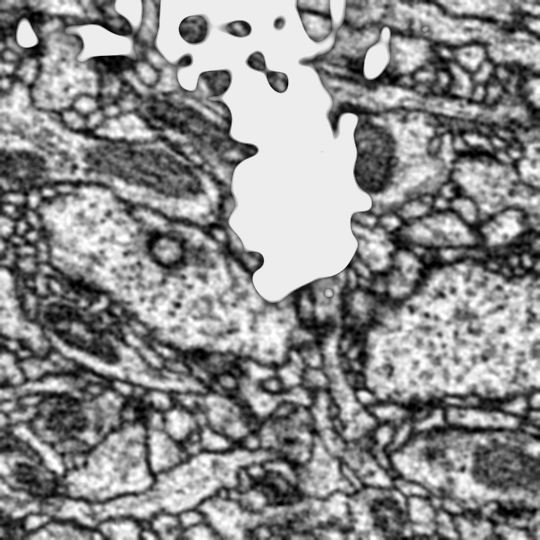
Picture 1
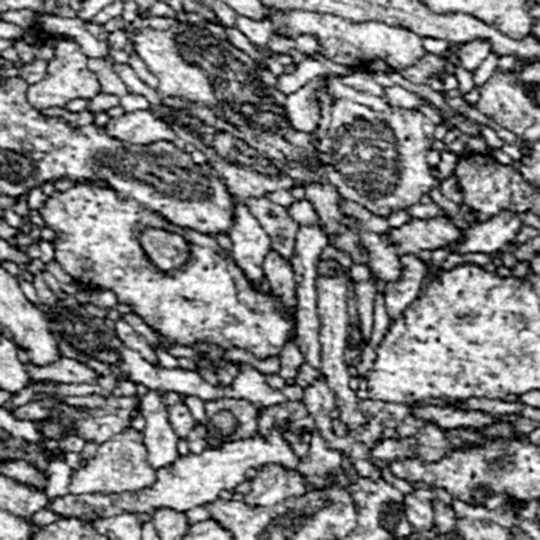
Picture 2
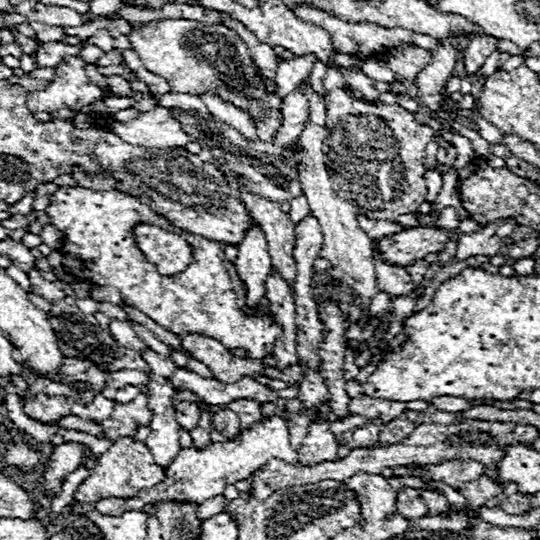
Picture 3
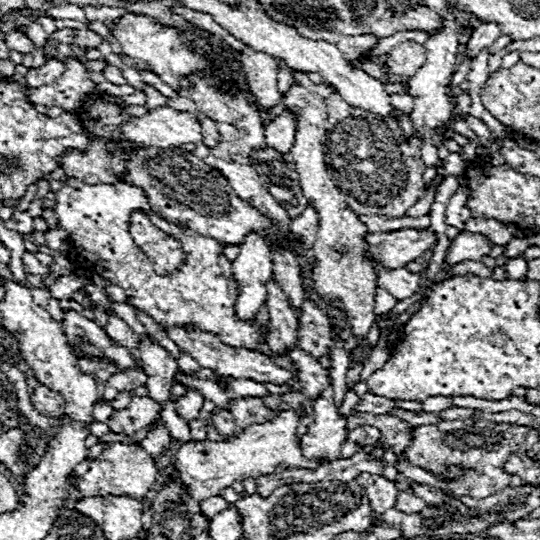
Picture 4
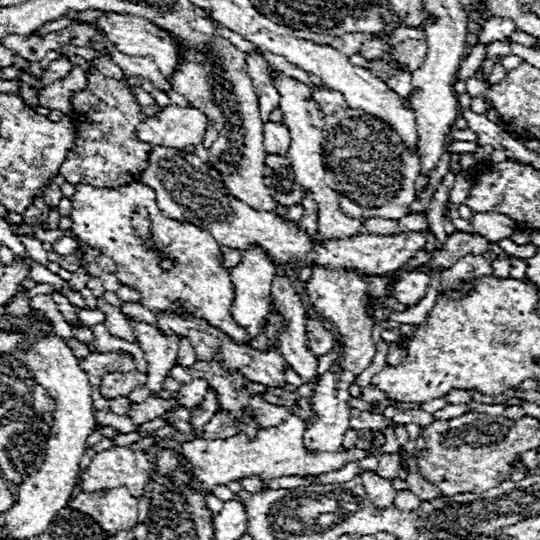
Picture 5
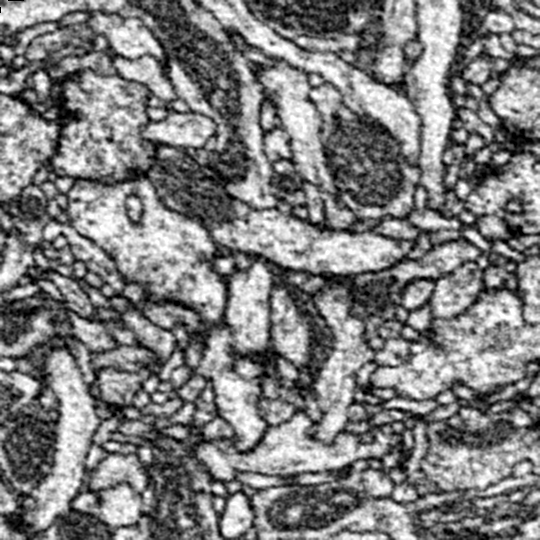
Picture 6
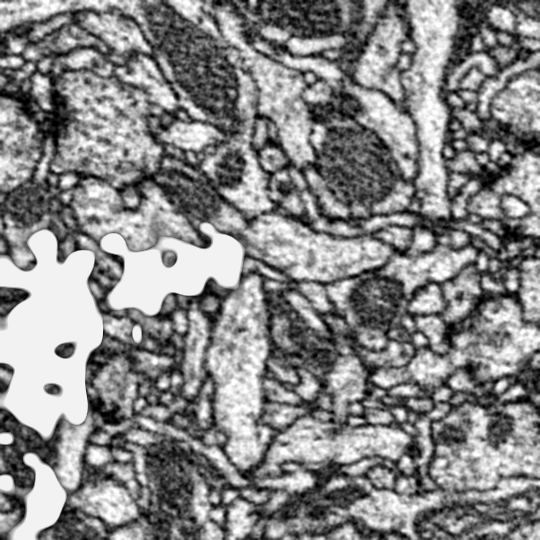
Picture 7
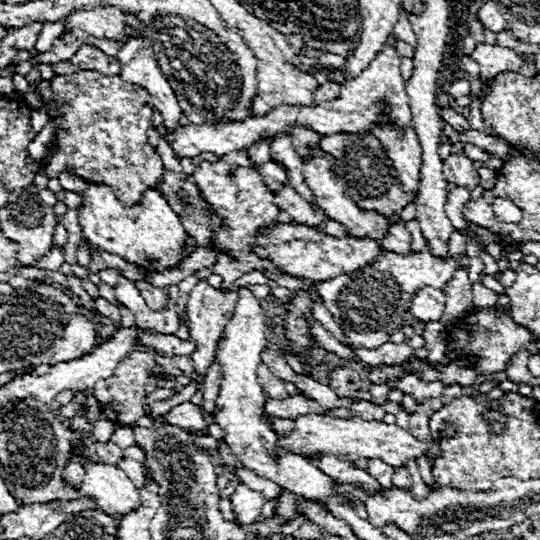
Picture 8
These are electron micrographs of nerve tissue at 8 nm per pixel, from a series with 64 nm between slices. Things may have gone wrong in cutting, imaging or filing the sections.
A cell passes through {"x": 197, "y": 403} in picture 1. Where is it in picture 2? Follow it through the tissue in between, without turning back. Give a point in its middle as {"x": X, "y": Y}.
{"x": 248, "y": 416}

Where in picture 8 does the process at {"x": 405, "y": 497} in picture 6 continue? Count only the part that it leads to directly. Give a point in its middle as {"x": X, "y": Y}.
{"x": 402, "y": 479}

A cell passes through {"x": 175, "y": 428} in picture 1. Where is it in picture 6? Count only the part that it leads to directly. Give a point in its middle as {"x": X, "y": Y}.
{"x": 190, "y": 392}

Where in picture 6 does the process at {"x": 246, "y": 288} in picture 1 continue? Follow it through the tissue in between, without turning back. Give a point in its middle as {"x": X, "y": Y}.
{"x": 172, "y": 254}

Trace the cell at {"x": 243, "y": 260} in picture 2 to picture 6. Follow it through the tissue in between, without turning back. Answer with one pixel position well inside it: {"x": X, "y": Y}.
{"x": 233, "y": 360}

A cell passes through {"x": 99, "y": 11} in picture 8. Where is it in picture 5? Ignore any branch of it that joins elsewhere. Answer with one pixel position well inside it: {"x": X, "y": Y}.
{"x": 133, "y": 35}

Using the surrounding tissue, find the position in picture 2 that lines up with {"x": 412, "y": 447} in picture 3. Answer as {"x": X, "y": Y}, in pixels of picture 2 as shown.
{"x": 413, "y": 448}

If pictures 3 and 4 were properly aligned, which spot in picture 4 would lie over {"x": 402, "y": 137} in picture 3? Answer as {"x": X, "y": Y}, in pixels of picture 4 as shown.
{"x": 403, "y": 136}

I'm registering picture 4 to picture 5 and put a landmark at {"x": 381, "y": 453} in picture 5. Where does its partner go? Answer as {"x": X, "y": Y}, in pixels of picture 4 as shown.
{"x": 380, "y": 451}

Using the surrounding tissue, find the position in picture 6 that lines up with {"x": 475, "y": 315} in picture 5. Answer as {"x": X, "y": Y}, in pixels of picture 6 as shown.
{"x": 468, "y": 319}

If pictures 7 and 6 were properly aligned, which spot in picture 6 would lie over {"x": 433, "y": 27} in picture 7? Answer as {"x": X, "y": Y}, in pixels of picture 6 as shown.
{"x": 436, "y": 24}

